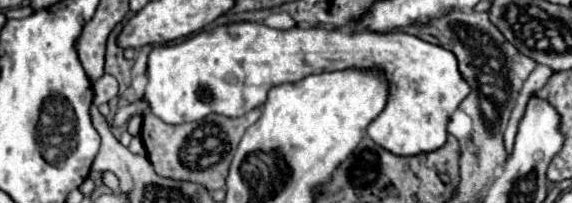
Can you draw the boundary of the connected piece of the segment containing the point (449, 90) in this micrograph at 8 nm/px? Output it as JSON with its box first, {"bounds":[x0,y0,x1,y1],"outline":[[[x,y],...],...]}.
{"bounds":[141,23,471,157],"outline":[[[233,23],[219,25],[209,31],[191,35],[189,39],[175,45],[155,45],[147,59],[147,85],[141,95],[141,101],[165,123],[177,125],[187,121],[199,121],[211,113],[223,117],[241,117],[255,107],[261,107],[267,99],[267,91],[281,83],[295,83],[311,73],[337,71],[347,67],[369,69],[377,65],[383,69],[389,81],[389,101],[381,115],[371,121],[367,135],[383,149],[399,157],[411,157],[421,153],[437,151],[447,141],[447,125],[459,103],[471,93],[469,83],[463,79],[457,57],[433,43],[427,43],[415,35],[395,31],[395,33],[349,33],[345,29],[271,29],[263,23]]]}

